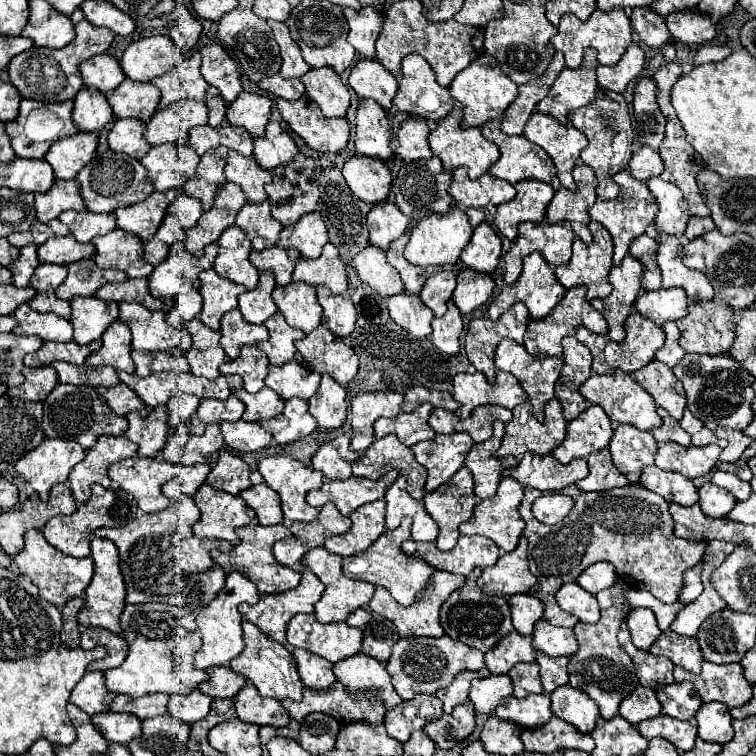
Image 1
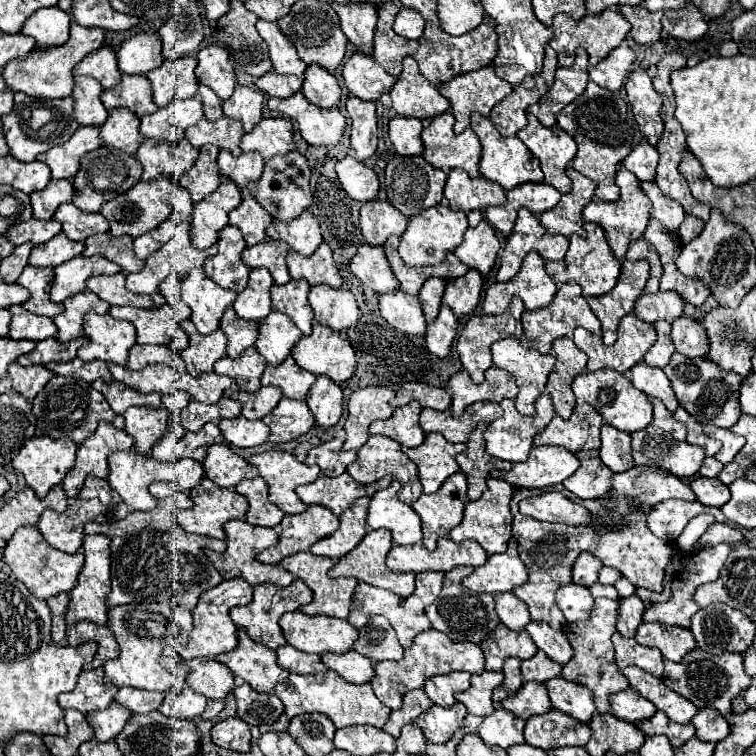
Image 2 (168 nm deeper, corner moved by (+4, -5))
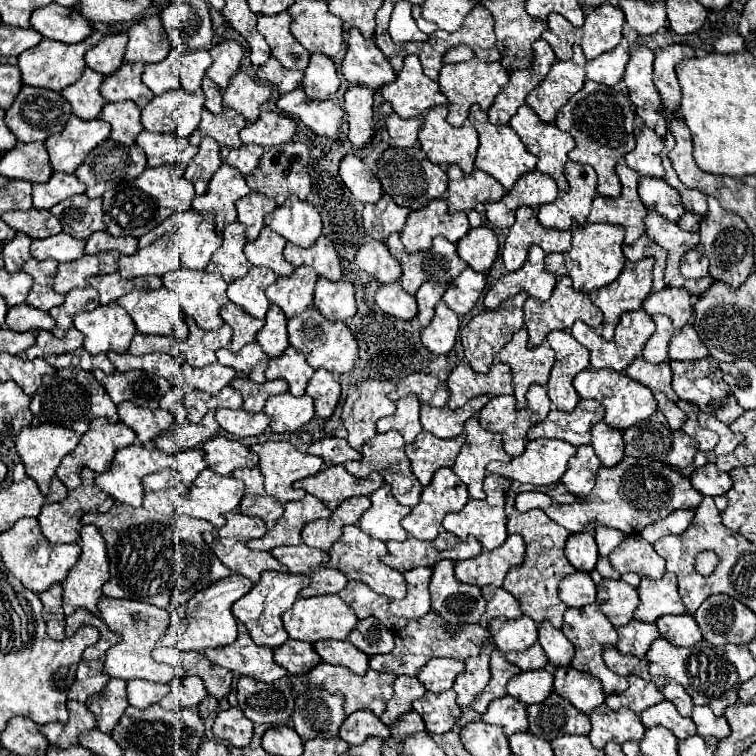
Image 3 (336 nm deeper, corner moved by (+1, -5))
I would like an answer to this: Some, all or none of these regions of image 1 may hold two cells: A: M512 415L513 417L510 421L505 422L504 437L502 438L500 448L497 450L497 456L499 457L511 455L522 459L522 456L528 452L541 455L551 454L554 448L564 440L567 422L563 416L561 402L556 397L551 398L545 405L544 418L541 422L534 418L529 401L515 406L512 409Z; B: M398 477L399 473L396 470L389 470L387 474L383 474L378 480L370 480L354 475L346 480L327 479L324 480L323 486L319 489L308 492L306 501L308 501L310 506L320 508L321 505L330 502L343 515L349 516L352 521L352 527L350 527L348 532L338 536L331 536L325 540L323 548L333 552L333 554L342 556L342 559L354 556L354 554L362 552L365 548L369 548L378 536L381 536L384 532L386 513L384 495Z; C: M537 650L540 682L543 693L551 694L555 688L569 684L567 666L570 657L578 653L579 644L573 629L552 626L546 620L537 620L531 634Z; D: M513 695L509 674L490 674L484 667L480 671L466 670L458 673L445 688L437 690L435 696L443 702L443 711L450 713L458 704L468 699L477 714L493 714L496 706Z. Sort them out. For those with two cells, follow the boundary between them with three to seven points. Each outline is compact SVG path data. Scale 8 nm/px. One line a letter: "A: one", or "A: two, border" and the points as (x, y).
A: one
B: two, border (382, 499), (379, 497), (373, 501), (362, 503), (349, 515)
C: two, border (537, 651), (542, 651), (551, 657), (564, 656), (568, 659)
D: two, border (489, 674), (478, 676), (470, 684), (467, 694), (469, 698)

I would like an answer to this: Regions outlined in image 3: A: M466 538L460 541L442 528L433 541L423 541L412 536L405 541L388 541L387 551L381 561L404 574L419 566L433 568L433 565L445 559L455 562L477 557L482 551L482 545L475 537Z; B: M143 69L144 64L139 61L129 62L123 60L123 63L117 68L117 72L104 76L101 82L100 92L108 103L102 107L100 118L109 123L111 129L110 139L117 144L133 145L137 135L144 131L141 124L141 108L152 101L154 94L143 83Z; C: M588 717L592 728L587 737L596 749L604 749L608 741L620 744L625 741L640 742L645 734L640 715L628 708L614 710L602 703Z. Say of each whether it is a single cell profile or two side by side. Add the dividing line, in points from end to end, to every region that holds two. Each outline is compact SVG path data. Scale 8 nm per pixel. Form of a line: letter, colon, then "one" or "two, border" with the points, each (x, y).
A: one
B: two, border (108, 102), (129, 99), (140, 108)
C: one

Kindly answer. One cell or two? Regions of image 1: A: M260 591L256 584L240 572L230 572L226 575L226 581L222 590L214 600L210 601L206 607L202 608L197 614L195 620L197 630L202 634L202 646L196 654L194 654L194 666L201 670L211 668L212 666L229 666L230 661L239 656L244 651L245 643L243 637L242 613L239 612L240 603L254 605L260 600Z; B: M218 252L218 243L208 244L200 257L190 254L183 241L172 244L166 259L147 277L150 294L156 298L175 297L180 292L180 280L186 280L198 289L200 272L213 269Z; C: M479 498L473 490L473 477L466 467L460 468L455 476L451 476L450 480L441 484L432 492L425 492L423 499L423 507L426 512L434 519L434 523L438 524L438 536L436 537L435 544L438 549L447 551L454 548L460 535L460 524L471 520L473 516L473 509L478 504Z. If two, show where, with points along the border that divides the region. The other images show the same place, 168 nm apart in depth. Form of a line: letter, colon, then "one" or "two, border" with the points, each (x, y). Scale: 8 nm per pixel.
A: one
B: one
C: one

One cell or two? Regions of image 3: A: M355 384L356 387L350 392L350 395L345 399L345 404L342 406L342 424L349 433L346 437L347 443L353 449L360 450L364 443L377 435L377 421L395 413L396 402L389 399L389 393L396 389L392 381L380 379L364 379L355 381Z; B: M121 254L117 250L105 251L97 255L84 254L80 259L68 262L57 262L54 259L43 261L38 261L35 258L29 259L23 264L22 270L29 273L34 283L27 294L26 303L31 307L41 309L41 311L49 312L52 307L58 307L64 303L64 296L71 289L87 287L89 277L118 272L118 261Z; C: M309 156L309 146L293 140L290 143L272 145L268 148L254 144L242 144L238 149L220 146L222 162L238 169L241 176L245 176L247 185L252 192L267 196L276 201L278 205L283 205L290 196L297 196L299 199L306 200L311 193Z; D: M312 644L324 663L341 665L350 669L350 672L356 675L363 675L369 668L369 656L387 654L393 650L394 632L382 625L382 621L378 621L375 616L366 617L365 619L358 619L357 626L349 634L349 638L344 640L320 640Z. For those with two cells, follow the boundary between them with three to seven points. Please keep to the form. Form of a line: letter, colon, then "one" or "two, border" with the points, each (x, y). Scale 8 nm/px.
A: one
B: two, border (58, 262), (56, 273), (52, 280), (52, 288), (64, 295)
C: two, border (264, 148), (256, 167), (245, 177)
D: two, border (348, 640), (358, 648), (368, 656)

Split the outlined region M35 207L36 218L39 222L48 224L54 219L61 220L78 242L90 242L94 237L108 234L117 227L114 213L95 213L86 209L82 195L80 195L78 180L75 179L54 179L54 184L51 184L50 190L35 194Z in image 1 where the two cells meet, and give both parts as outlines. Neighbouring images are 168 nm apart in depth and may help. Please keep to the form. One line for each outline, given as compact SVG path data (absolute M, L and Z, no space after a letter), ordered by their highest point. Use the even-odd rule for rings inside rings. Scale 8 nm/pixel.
M54 179L50 190L35 194L36 218L48 224L65 210L81 212L86 209L79 191L78 180Z
M85 209L81 212L65 210L57 219L70 230L74 239L78 242L90 242L96 236L108 234L117 227L114 213L95 213Z

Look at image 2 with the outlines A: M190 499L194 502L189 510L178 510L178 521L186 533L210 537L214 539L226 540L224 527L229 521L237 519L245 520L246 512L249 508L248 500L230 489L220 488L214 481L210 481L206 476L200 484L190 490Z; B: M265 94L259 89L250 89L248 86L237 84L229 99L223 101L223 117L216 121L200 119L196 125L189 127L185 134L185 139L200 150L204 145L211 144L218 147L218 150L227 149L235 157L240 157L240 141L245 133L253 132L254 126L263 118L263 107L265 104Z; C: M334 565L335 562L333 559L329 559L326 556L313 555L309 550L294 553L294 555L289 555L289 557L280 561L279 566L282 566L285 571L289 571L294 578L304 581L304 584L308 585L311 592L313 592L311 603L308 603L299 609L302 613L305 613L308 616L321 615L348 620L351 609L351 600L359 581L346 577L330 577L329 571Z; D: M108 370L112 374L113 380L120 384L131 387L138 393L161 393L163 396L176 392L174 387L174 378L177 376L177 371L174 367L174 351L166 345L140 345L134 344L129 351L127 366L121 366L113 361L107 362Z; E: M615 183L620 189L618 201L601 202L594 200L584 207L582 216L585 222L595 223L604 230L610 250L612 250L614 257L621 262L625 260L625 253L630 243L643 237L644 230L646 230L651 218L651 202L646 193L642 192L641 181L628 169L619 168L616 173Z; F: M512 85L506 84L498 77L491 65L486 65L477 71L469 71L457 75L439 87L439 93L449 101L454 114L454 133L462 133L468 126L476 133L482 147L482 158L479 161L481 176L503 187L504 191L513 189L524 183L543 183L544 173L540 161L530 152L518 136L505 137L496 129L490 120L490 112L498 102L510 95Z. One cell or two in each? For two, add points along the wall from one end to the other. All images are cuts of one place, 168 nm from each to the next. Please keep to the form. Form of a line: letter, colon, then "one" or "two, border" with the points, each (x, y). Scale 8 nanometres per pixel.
A: one
B: two, border (223, 116), (237, 120), (245, 132)
C: one
D: two, border (126, 366), (132, 370), (138, 370), (147, 364), (156, 363), (172, 367)
E: one
F: two, border (488, 117), (475, 111), (468, 118), (469, 125)

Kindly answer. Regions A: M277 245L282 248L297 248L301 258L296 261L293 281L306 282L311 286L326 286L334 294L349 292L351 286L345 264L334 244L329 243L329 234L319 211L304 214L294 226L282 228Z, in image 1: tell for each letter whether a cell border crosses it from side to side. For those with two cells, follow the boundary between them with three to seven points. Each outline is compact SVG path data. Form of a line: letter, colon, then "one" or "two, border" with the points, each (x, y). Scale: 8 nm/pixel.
A: two, border (328, 243), (323, 247), (318, 257), (301, 257)

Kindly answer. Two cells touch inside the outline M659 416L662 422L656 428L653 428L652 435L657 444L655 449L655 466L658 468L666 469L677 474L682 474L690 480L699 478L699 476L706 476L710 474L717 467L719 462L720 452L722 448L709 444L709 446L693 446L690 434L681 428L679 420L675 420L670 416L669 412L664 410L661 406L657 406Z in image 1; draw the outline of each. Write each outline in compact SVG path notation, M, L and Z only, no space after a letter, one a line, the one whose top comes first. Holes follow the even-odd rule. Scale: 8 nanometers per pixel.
M657 406L657 411L662 418L662 422L658 427L651 430L655 441L674 441L677 444L681 444L681 446L693 446L690 434L681 428L679 420L672 418L669 412L661 406Z
M656 441L655 466L677 474L682 474L690 480L706 476L717 467L722 448L709 446L681 446L674 441Z

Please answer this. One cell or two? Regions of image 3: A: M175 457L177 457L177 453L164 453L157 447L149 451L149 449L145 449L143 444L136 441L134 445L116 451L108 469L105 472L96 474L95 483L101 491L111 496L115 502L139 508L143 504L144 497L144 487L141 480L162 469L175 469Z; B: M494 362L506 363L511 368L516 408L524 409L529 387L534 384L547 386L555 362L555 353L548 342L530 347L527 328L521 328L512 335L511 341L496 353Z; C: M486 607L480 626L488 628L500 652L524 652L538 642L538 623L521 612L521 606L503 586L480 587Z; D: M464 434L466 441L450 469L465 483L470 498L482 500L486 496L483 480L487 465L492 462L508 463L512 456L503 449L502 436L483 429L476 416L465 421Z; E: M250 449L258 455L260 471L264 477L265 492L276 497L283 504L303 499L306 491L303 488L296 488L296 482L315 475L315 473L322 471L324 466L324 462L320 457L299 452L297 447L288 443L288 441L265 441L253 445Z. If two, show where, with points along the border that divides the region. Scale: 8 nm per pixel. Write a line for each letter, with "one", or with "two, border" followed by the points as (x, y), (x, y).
A: one
B: one
C: two, border (523, 615), (521, 614), (515, 618), (497, 616), (492, 618), (487, 623), (487, 626)
D: one
E: one

